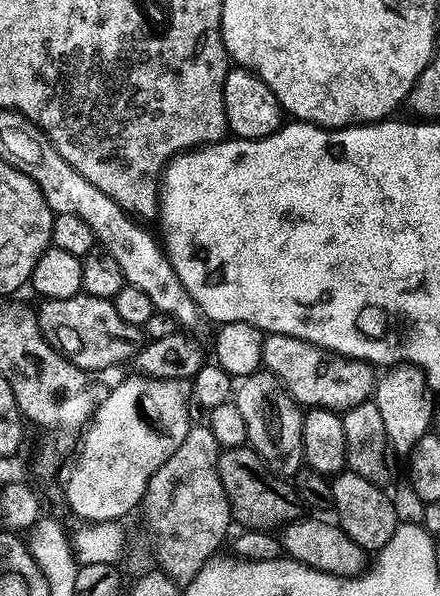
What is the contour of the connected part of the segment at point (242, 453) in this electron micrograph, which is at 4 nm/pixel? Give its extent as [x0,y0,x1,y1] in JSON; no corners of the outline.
[218,445,304,531]

